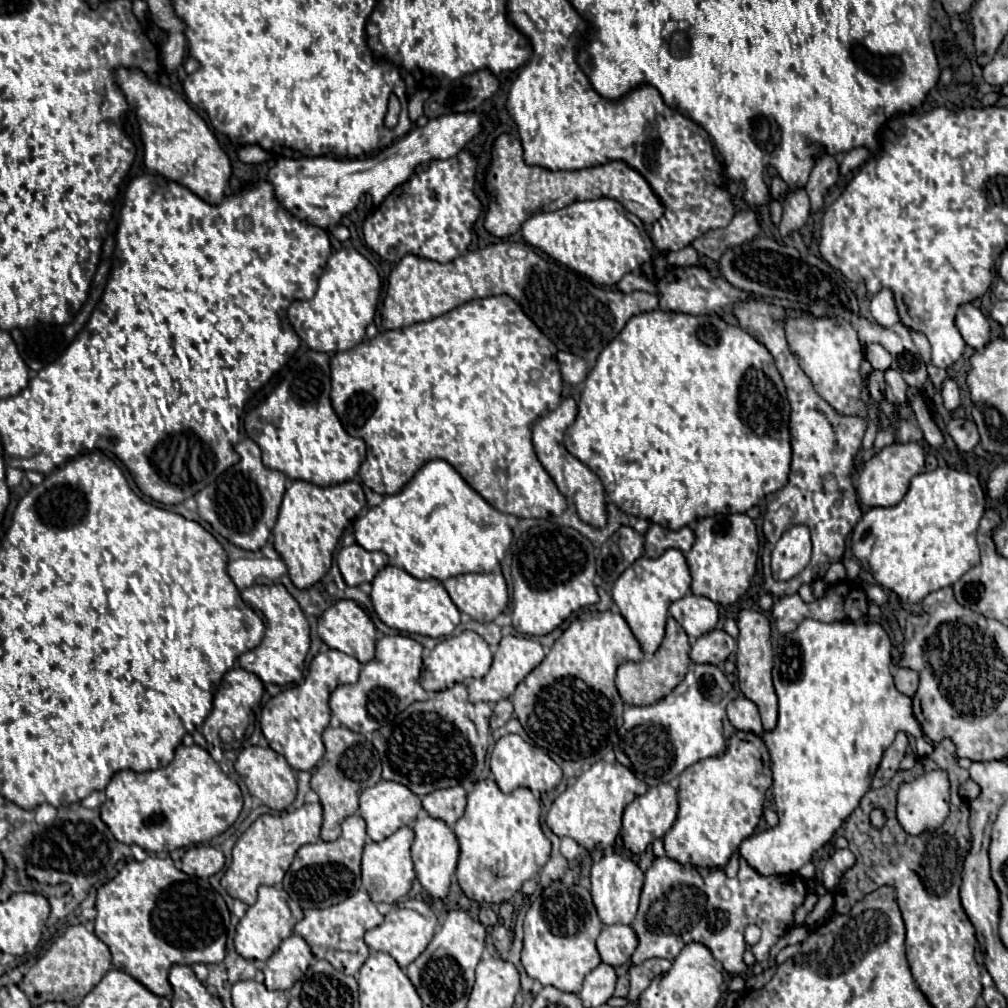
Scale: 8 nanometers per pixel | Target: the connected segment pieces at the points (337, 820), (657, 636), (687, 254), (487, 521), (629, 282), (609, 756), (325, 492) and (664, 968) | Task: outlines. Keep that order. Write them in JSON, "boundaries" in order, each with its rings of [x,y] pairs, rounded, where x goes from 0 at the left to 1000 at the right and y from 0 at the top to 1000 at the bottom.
{"boundaries":[[[[337,720],[337,722],[323,722],[319,732],[321,732],[323,748],[319,752],[319,758],[312,766],[308,780],[317,790],[317,796],[321,802],[321,815],[319,815],[317,831],[323,835],[329,835],[337,829],[337,825],[339,825],[337,817],[341,815],[341,812],[355,806],[357,788],[363,782],[371,780],[379,774],[377,772],[379,762],[377,762],[377,750],[373,746],[373,742],[359,728],[349,726],[343,720]]],[[[673,546],[659,548],[653,556],[645,556],[643,552],[637,552],[625,563],[621,563],[615,569],[615,573],[609,577],[609,581],[607,581],[607,593],[609,593],[611,601],[615,603],[615,609],[623,617],[627,629],[635,637],[635,641],[637,641],[637,645],[639,645],[641,651],[647,651],[655,643],[655,639],[657,639],[659,621],[661,621],[661,613],[663,613],[663,601],[669,595],[675,595],[677,591],[681,591],[683,585],[685,585],[685,567],[683,567],[683,560],[681,560],[679,550],[673,548]]],[[[681,244],[673,250],[665,250],[661,256],[667,264],[690,264],[692,262],[692,250],[687,244]]],[[[427,456],[423,458],[413,472],[403,480],[397,490],[381,492],[377,502],[363,506],[351,520],[353,538],[361,546],[377,546],[387,552],[391,562],[403,565],[411,573],[433,573],[442,575],[454,569],[464,567],[490,567],[494,565],[496,558],[500,556],[506,538],[508,538],[508,524],[504,520],[504,512],[490,502],[486,502],[458,472],[456,468],[444,460],[442,456]]],[[[627,270],[625,274],[619,274],[619,276],[613,280],[613,286],[615,286],[617,290],[621,290],[621,292],[625,292],[625,290],[629,290],[629,288],[639,288],[639,290],[645,290],[645,292],[653,292],[653,294],[655,294],[651,282],[645,280],[645,278],[641,278],[639,274],[633,274],[633,270]]],[[[606,739],[597,754],[591,754],[587,758],[581,756],[579,761],[582,763],[569,768],[567,778],[562,773],[562,778],[557,776],[552,783],[552,785],[558,786],[554,792],[545,791],[543,787],[540,787],[537,795],[541,802],[545,803],[548,799],[542,810],[542,817],[552,829],[556,829],[556,831],[565,829],[581,843],[589,843],[593,837],[609,837],[609,833],[615,825],[615,819],[617,819],[617,806],[619,806],[621,798],[625,798],[633,788],[639,788],[643,784],[643,780],[637,778],[637,774],[633,774],[626,763],[612,756]]],[[[288,478],[278,502],[272,530],[272,544],[286,562],[286,569],[298,585],[306,585],[319,575],[329,562],[329,548],[341,524],[363,504],[363,492],[355,478],[339,478],[317,484],[308,478]]],[[[641,952],[637,958],[627,958],[625,960],[625,984],[623,984],[623,994],[633,994],[637,982],[655,966],[663,964],[665,954],[663,952]]]]}

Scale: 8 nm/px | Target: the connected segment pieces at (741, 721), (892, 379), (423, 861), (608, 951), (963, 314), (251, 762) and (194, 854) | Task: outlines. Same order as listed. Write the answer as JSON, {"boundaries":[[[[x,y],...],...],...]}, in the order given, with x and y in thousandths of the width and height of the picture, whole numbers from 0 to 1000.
{"boundaries":[[[[732,690],[730,694],[726,694],[722,698],[722,714],[726,716],[726,720],[730,724],[746,726],[746,728],[754,728],[756,726],[756,716],[754,716],[752,702],[740,690]]],[[[877,367],[877,379],[879,379],[879,395],[881,397],[887,397],[887,401],[895,401],[899,397],[899,387],[901,387],[901,381],[897,379],[895,371],[891,367]]],[[[421,810],[421,812],[413,813],[411,827],[413,827],[413,831],[409,835],[409,853],[411,853],[413,871],[429,891],[438,893],[446,885],[448,869],[450,869],[452,859],[454,859],[454,851],[456,851],[454,833],[452,833],[446,819],[442,819],[438,813],[427,812],[427,810]]],[[[609,917],[609,919],[599,919],[593,933],[591,940],[595,944],[595,950],[599,956],[605,958],[617,958],[625,952],[629,940],[631,940],[631,929],[625,919],[619,917]]],[[[956,302],[950,312],[948,312],[948,323],[956,335],[956,339],[960,343],[964,343],[966,347],[974,347],[982,335],[982,319],[978,317],[978,313],[964,302]]],[[[246,740],[236,748],[236,754],[232,758],[234,766],[238,770],[242,770],[242,778],[246,782],[246,786],[254,792],[260,794],[260,798],[264,798],[270,804],[284,804],[292,792],[294,792],[294,768],[288,762],[288,758],[284,756],[282,750],[276,750],[270,742],[258,742],[258,740]]],[[[190,839],[181,849],[181,865],[194,871],[208,871],[222,861],[222,847],[212,839]]]]}

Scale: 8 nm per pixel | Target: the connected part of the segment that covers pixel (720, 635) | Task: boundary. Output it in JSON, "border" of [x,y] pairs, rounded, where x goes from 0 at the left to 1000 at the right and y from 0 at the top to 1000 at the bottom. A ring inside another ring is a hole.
{"border":[[[706,625],[700,631],[694,631],[687,645],[685,655],[690,659],[708,659],[714,661],[728,647],[728,633],[718,625]]]}

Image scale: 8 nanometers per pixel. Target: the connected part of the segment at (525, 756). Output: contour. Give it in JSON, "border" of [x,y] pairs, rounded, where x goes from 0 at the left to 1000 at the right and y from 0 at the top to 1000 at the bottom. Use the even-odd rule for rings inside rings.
{"border":[[[504,728],[504,730],[498,730],[490,744],[488,744],[488,750],[486,750],[486,762],[488,762],[488,768],[490,768],[490,774],[494,778],[494,782],[504,788],[516,780],[520,782],[526,782],[528,786],[546,786],[554,780],[554,774],[558,774],[558,764],[556,760],[544,750],[540,748],[538,744],[526,740],[524,736],[520,736],[514,728]]]}

